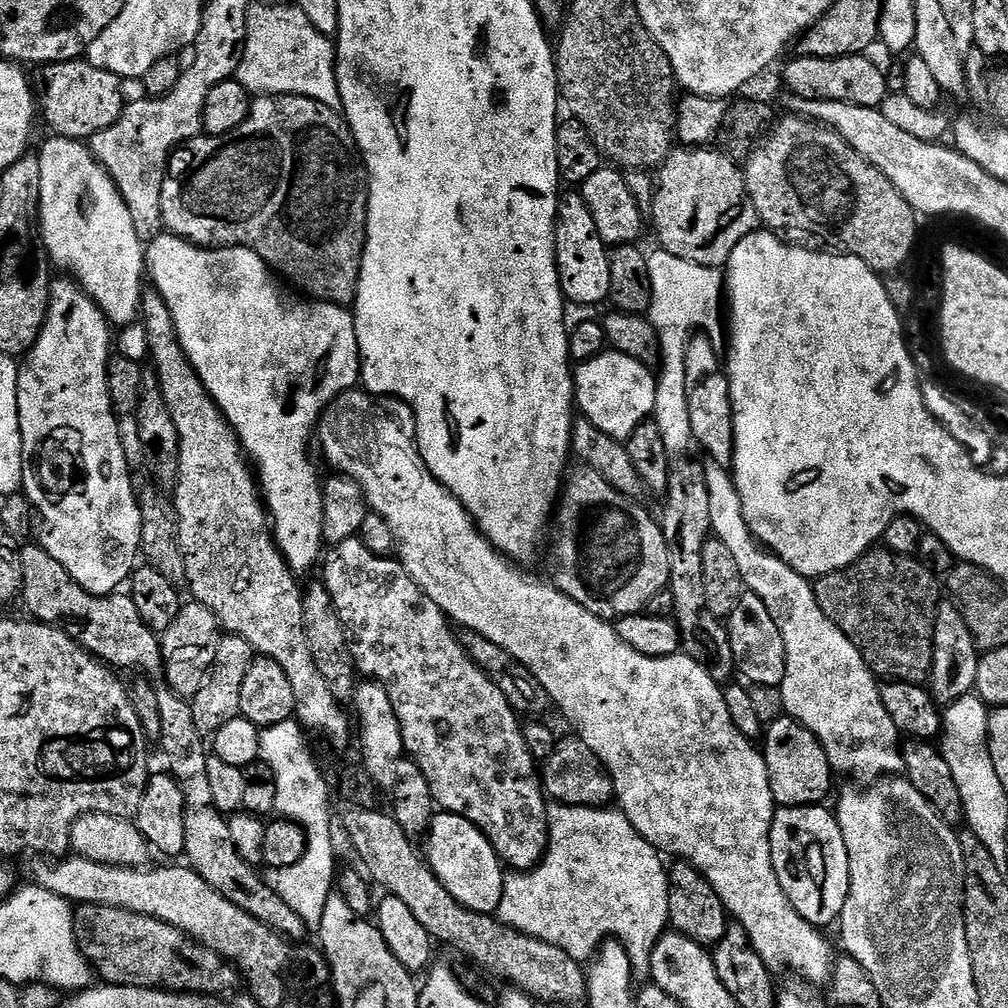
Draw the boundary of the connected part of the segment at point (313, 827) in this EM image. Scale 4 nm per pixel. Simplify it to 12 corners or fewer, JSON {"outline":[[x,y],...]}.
{"outline":[[295,719],[260,733],[276,812],[308,845],[276,893],[319,929],[338,880],[328,784]]}

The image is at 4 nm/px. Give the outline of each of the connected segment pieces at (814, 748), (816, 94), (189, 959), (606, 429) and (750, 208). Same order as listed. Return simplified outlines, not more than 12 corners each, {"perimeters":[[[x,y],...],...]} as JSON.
{"perimeters":[[[786,714],[762,751],[780,808],[823,805],[834,770],[818,738]],[[797,55],[784,68],[799,99],[879,109],[885,69],[867,55]],[[105,904],[75,909],[104,984],[209,998],[242,977],[182,930]],[[603,350],[574,368],[574,404],[627,442],[651,417],[656,376]],[[676,146],[654,176],[659,247],[723,269],[757,231],[744,173]]]}

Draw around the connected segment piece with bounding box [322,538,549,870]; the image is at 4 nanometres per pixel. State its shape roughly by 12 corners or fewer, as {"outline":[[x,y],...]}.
{"outline":[[399,559],[322,582],[407,759],[509,869],[548,848],[521,717]]}

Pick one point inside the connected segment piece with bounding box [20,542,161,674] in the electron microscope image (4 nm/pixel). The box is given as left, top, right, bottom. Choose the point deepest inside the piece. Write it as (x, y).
(109, 627)

